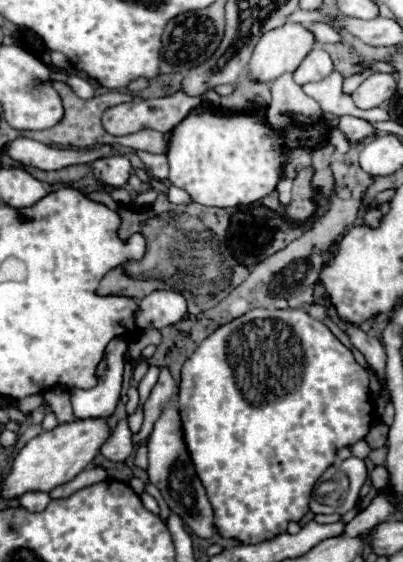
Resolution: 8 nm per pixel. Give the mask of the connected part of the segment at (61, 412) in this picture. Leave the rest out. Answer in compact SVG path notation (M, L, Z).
M55 386L55 388L49 388L45 394L45 400L47 404L51 406L51 410L55 412L57 420L63 424L63 422L71 422L73 420L73 412L71 412L71 402L69 402L69 392L61 386Z

